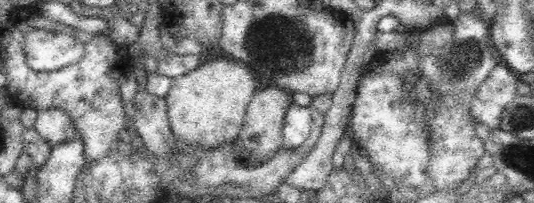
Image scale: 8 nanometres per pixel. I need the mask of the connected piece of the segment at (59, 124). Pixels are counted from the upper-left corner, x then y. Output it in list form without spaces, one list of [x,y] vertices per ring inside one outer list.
[[[59,108],[37,109],[35,129],[39,136],[49,144],[57,146],[65,140],[73,140],[78,136],[73,118]]]

